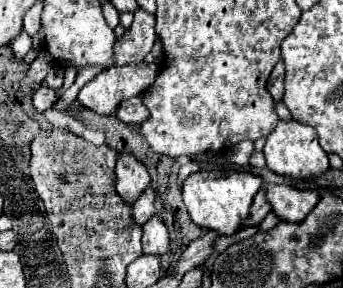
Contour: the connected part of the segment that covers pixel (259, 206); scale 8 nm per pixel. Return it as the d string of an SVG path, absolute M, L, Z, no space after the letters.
M259 191L253 199L253 205L251 205L251 213L249 217L243 221L243 227L253 227L253 225L259 225L265 215L269 213L269 203L265 203L265 193Z

